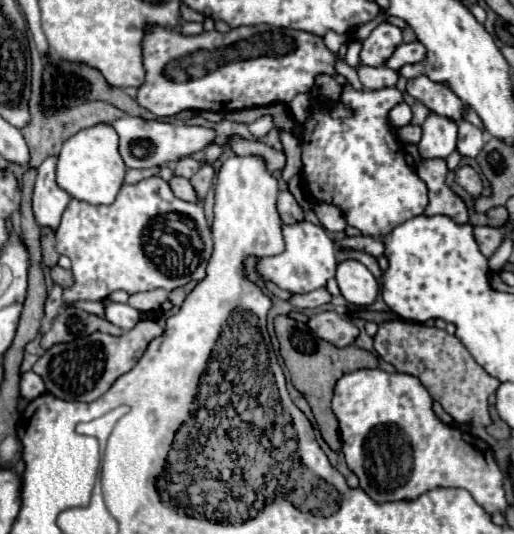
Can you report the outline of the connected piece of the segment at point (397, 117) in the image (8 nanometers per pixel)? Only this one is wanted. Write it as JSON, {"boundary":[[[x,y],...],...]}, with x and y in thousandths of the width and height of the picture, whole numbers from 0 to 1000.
{"boundary":[[[780,191],[780,195],[768,195],[765,202],[761,202],[761,210],[757,210],[757,228],[761,228],[761,236],[768,236],[768,240],[776,240],[776,236],[788,236],[788,232],[796,232],[800,228],[800,202],[788,195],[788,191]]]}

